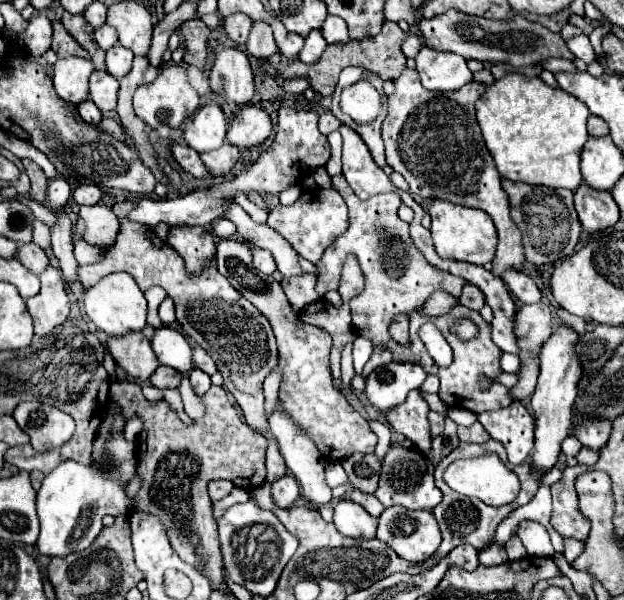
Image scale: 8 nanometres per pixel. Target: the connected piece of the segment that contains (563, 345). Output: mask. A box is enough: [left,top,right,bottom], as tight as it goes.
[531,324,583,472]

